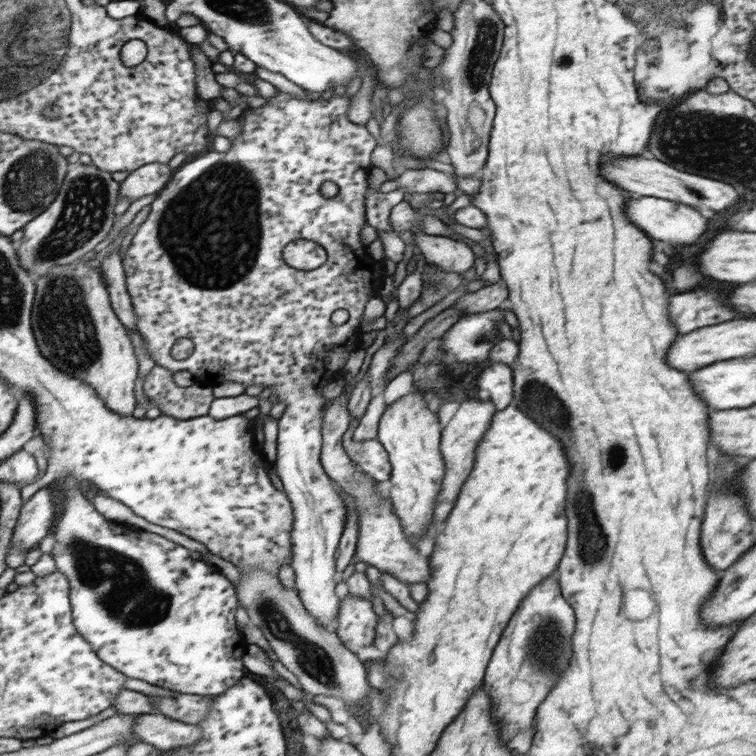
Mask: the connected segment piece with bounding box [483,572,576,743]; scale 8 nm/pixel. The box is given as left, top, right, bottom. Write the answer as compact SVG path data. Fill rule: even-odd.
M552 574L528 593L520 614L508 624L508 634L500 637L500 646L487 666L484 688L492 696L493 715L504 726L508 743L520 732L534 731L539 706L556 686L562 672L570 666L572 638L575 636L574 609L560 592L559 574Z

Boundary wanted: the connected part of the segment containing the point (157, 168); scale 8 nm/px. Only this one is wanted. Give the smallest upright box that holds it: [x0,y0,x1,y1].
[119,162,175,202]

